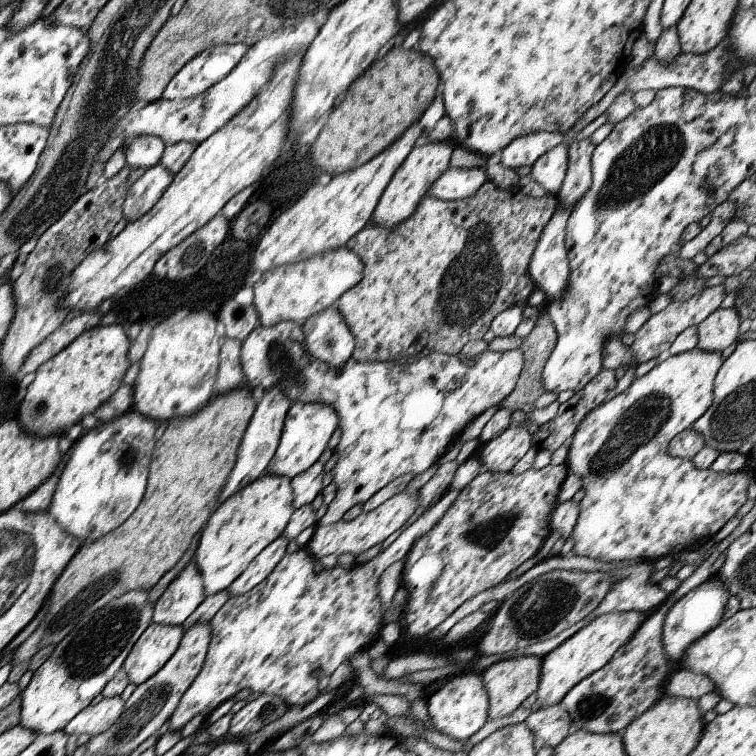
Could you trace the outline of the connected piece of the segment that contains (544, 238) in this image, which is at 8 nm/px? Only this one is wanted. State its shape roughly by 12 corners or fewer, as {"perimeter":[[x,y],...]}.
{"perimeter":[[575,204],[556,208],[528,267],[554,301],[569,279],[565,240]]}

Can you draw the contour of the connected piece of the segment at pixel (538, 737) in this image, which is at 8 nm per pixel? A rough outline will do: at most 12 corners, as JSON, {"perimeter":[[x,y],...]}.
{"perimeter":[[562,704],[534,709],[524,722],[535,749],[556,748],[570,734]]}

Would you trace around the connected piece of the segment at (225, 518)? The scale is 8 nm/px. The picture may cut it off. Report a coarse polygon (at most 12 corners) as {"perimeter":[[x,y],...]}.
{"perimeter":[[263,473],[217,506],[195,550],[206,596],[283,534],[291,478]]}

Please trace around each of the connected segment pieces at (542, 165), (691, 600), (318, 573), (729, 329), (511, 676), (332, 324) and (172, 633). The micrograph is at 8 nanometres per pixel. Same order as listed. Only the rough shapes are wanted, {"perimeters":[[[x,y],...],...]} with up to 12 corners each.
{"perimeters":[[[569,142],[551,148],[530,176],[555,195],[567,173]],[[717,574],[670,606],[662,642],[675,669],[724,620],[730,594]],[[447,513],[372,560],[300,547],[231,596],[170,728],[244,688],[302,708],[380,640],[382,572]],[[734,307],[716,309],[698,325],[698,344],[719,352],[739,338]],[[542,657],[499,660],[482,672],[488,721],[537,692]],[[338,306],[302,325],[316,360],[340,369],[355,336]],[[151,622],[122,666],[138,686],[172,658],[182,625]]]}

